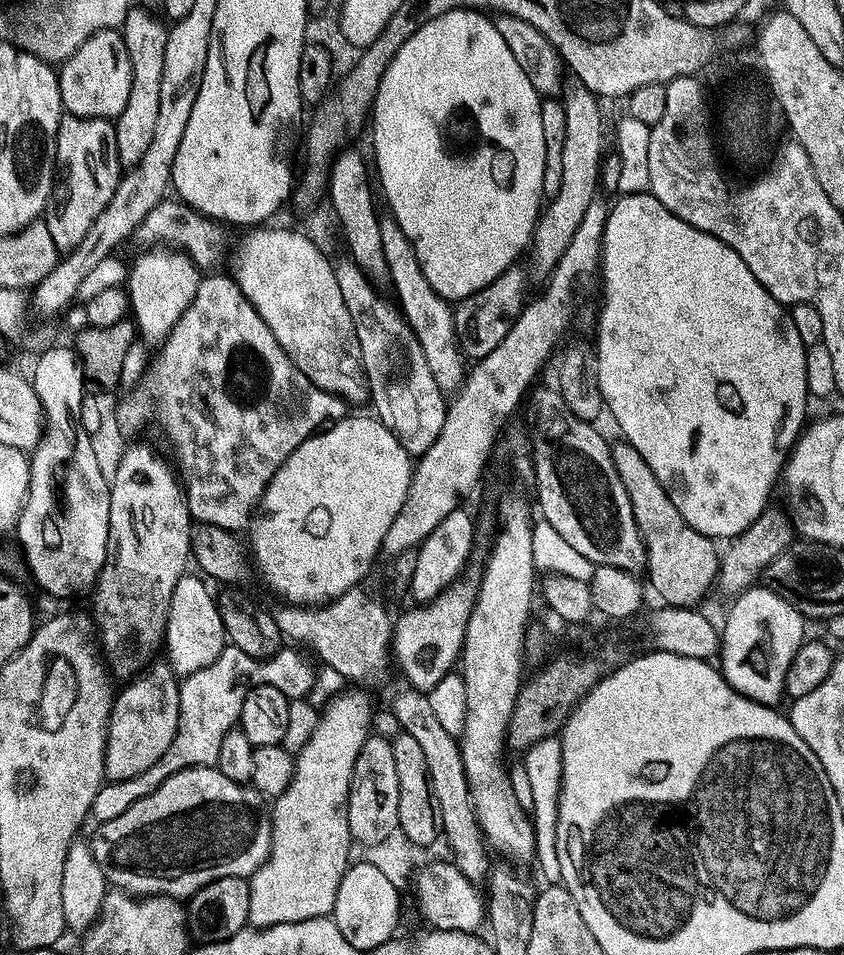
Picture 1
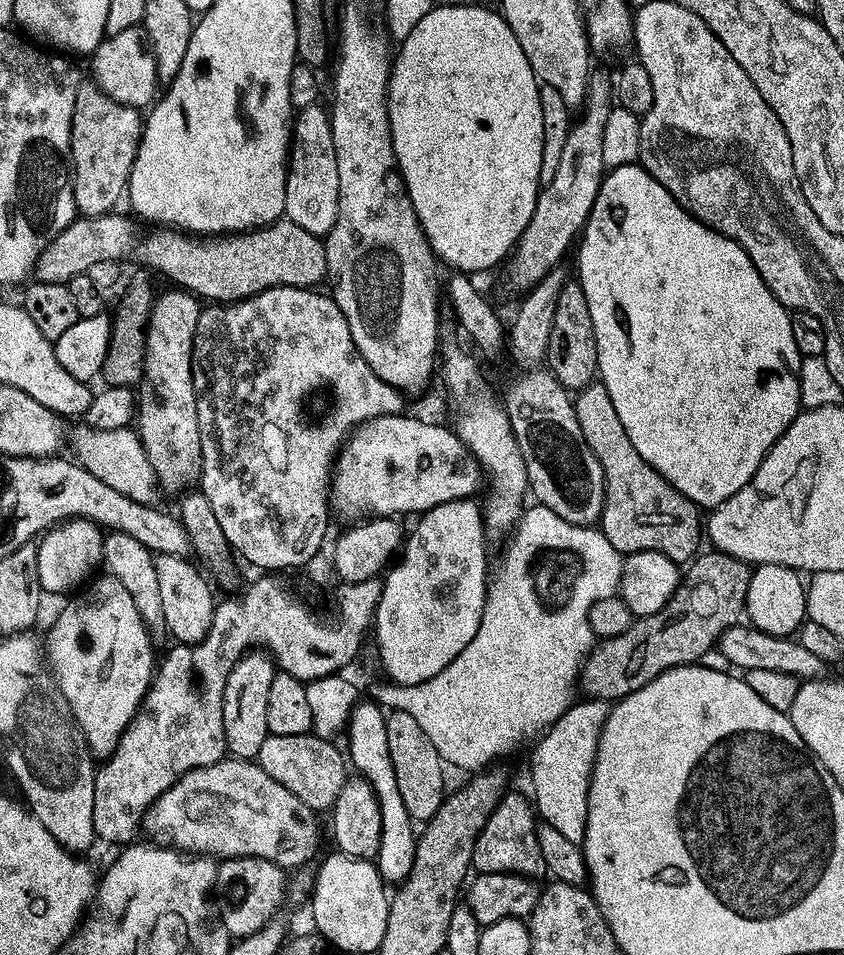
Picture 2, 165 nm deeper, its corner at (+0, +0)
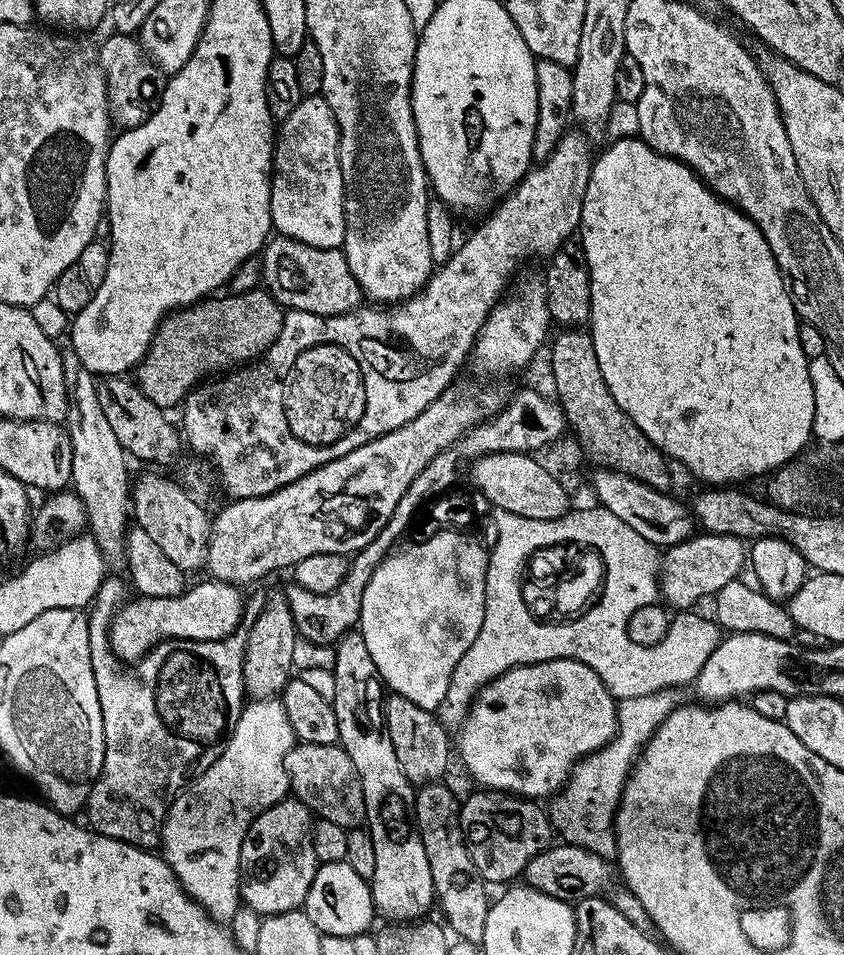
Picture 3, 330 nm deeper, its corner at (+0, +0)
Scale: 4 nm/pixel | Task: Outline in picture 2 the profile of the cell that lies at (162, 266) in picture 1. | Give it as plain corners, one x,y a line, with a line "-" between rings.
172,290
176,292
164,292
155,297
152,301
152,310
148,314
148,330
144,337
144,378
138,388
138,411
134,417
135,427
138,429
138,435
142,446
146,450
146,458
150,460
150,466
154,466
156,482
160,485
165,493
178,492
183,493
191,489
200,478
200,459
202,458
202,446
200,445
200,427
198,426
198,406
196,405
196,387
192,377
192,339
198,326
198,318
202,311
202,304
197,297
190,292
183,290

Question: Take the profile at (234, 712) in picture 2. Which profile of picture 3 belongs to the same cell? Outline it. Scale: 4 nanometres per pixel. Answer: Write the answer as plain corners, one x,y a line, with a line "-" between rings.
274,586
268,592
265,591
263,608
251,621
249,628
246,632
243,658
245,693
255,700
271,699
283,691
293,673
292,655
298,637
288,593
283,587

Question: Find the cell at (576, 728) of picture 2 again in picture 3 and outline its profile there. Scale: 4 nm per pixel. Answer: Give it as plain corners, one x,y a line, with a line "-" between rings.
687,685
670,686
652,693
635,695
634,698
622,699
617,703
615,736
606,746
584,756
572,768
566,784
549,803
551,806
548,806
548,813
552,827
565,843
578,845
605,858
615,855
613,824
632,765
661,722
673,710
683,707
689,698
690,690

